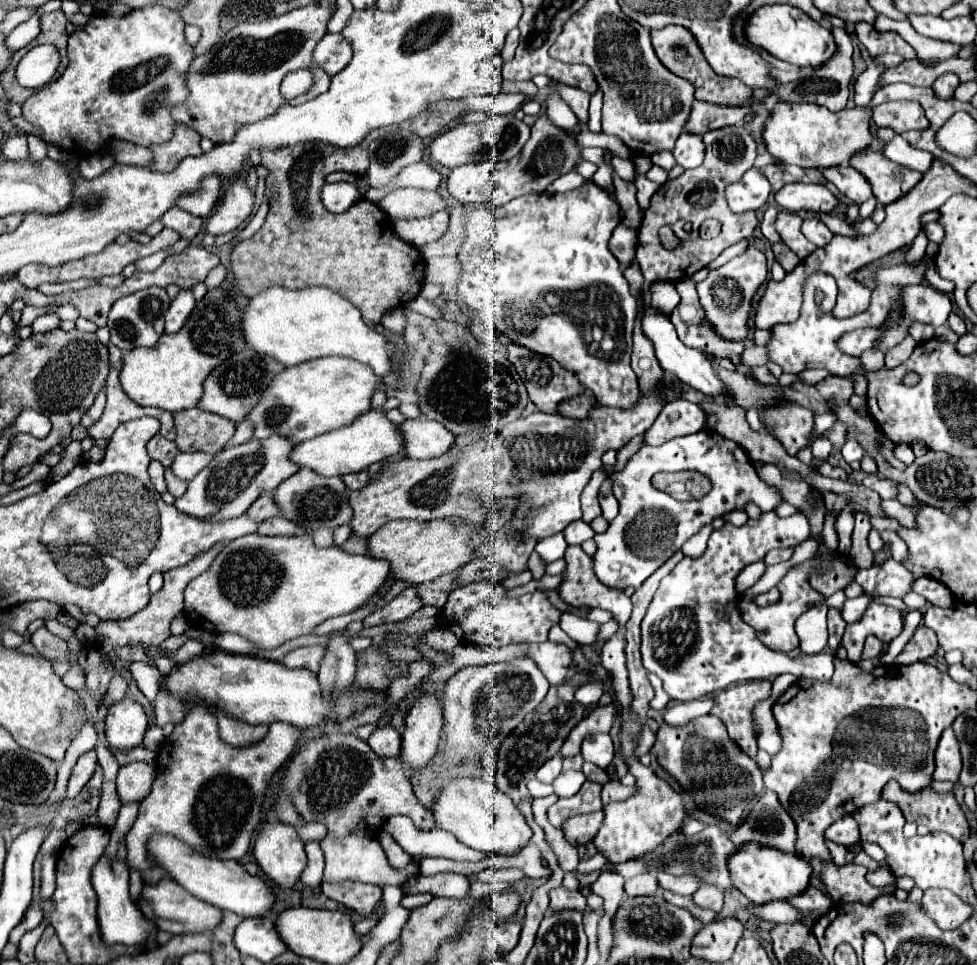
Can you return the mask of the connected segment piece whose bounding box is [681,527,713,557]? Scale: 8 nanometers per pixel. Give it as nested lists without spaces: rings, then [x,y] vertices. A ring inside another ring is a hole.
[[[703,527],[703,529],[697,533],[697,537],[691,537],[691,539],[683,545],[683,549],[681,549],[683,555],[685,555],[685,557],[701,557],[701,555],[705,553],[707,539],[709,539],[711,531],[713,531],[713,527]]]

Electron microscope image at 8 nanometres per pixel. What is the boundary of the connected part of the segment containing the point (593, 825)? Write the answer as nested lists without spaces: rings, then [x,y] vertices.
[[[603,809],[595,811],[591,815],[577,815],[563,823],[563,833],[569,843],[583,845],[593,841],[595,831],[599,831],[599,825],[603,823]]]

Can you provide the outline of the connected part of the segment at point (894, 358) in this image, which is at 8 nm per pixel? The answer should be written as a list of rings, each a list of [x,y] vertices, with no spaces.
[[[909,335],[901,345],[897,345],[895,349],[891,349],[891,351],[885,355],[885,367],[887,367],[887,369],[893,369],[893,367],[901,365],[903,361],[907,361],[907,359],[911,357],[911,353],[915,351],[915,347],[917,347],[917,343],[915,343],[915,339]]]

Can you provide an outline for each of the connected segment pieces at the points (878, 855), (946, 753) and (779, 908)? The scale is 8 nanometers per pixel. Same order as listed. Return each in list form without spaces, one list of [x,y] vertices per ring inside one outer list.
[[[861,840],[858,842],[858,844],[862,846],[863,851],[872,859],[881,863],[882,865],[886,864],[886,854],[878,845],[869,842],[863,842]]]
[[[945,729],[935,753],[935,781],[957,781],[959,779],[959,769],[961,765],[961,753],[959,753],[959,743],[955,741],[953,729]]]
[[[773,901],[769,905],[755,905],[751,913],[759,919],[771,921],[771,923],[801,923],[803,911],[797,907],[791,907],[789,903]]]

